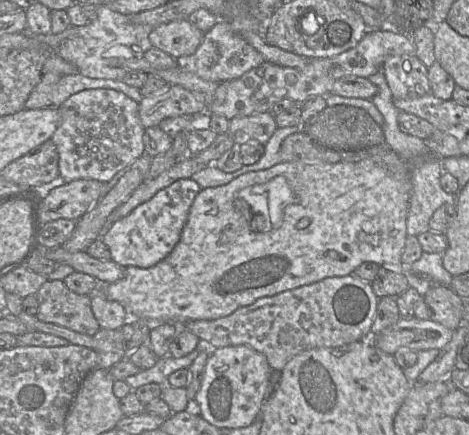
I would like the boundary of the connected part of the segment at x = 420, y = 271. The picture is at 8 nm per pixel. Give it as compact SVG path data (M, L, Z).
M424 253L407 268L405 274L411 288L418 291L422 297L432 285L448 286L453 277L445 270L442 263L442 254Z

